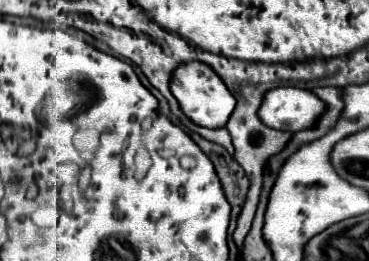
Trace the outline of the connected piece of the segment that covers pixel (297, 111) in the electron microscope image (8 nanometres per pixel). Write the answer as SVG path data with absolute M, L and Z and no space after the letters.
M288 86L266 92L258 116L270 128L300 132L314 128L324 110L326 104L314 92Z

